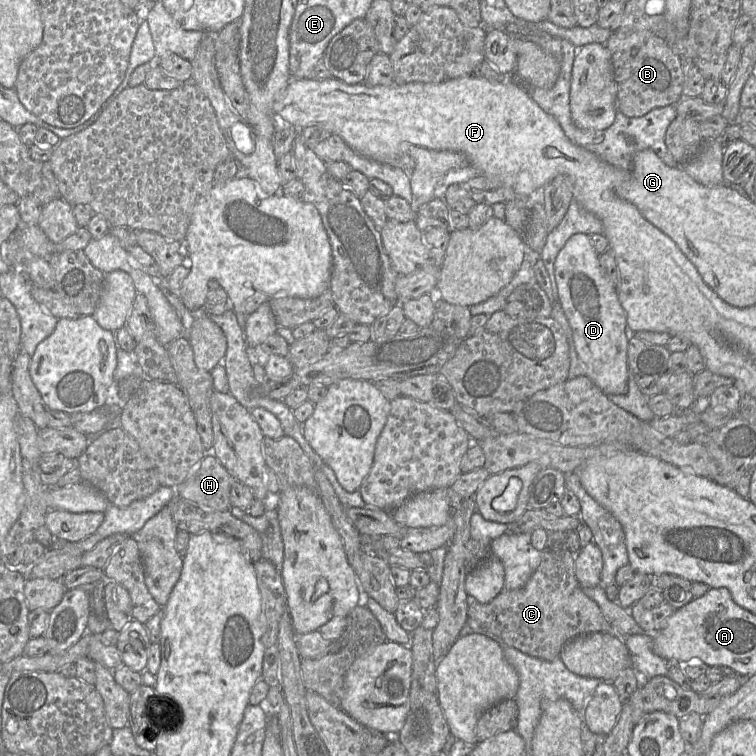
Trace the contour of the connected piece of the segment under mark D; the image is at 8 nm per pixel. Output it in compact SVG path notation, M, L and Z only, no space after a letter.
M582 233L571 236L559 251L554 263L559 302L567 317L579 359L585 365L586 376L607 396L625 394L628 390L628 344L632 337L626 313L618 293L599 264L590 236Z

